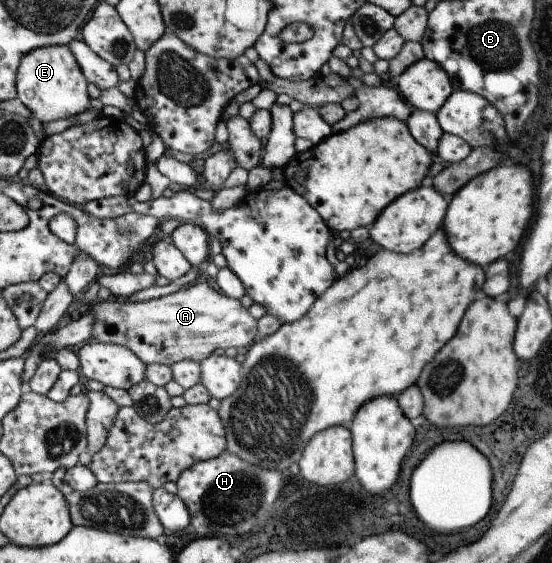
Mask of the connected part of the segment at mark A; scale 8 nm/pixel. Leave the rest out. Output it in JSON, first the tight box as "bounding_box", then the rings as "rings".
{"bounding_box":[91,283,258,366],"rings":[[[205,283],[184,286],[182,290],[146,301],[128,302],[115,298],[96,302],[91,312],[95,319],[92,336],[97,341],[126,346],[148,365],[161,363],[172,366],[185,359],[193,359],[201,363],[215,351],[223,351],[231,346],[244,351],[256,342],[258,333],[258,320],[251,314],[249,308],[241,304],[241,300],[225,294],[221,296],[219,290]]]}

